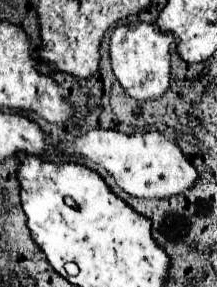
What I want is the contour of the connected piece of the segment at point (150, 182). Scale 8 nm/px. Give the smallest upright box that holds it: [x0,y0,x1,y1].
[58,128,198,198]

